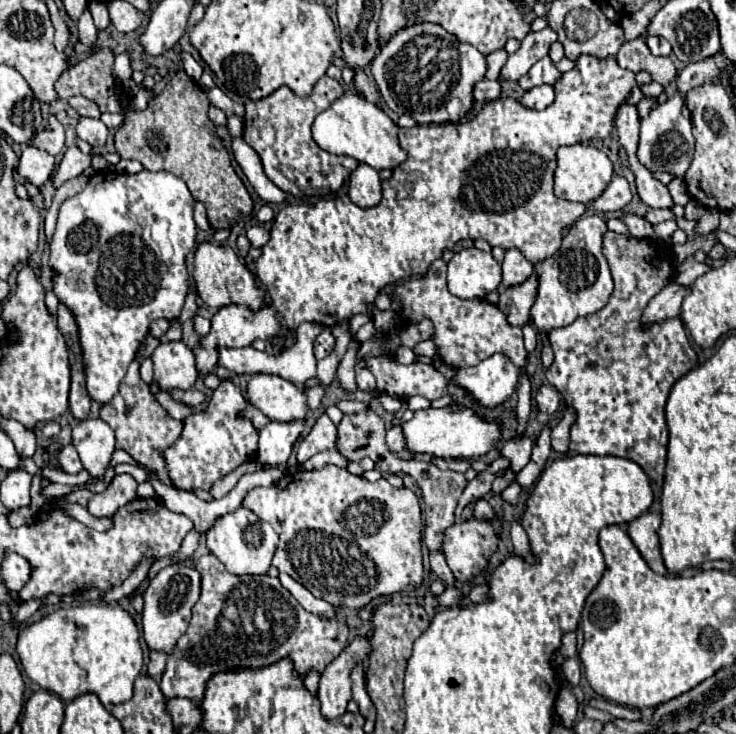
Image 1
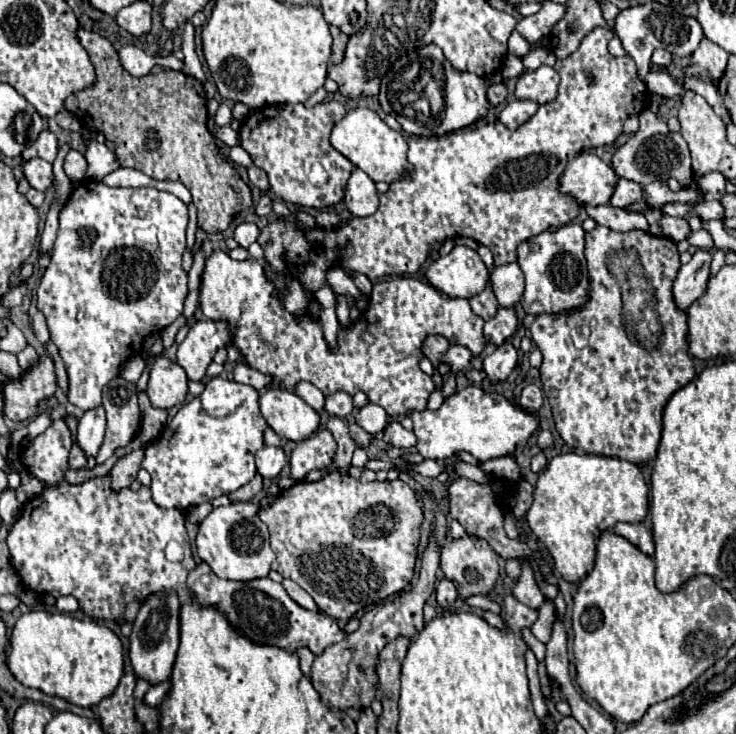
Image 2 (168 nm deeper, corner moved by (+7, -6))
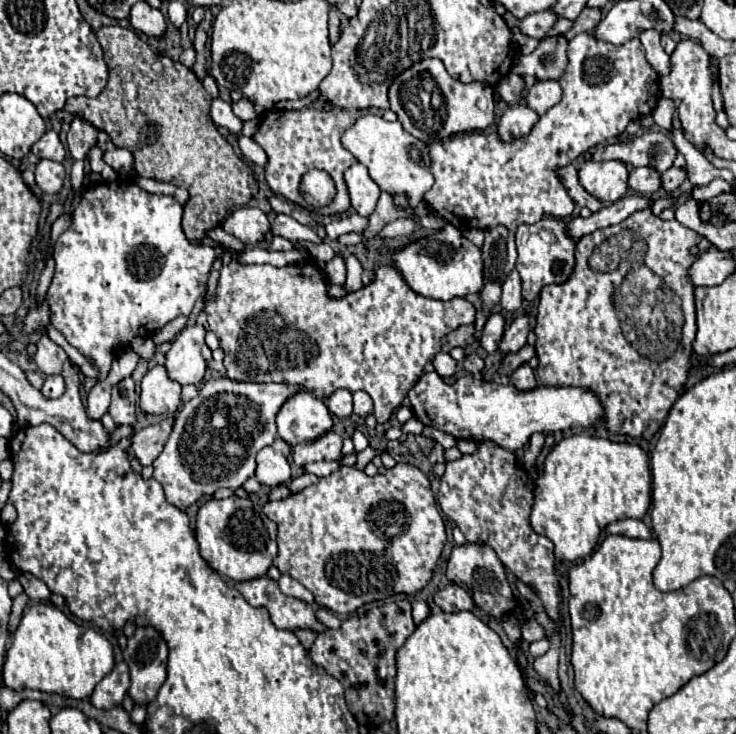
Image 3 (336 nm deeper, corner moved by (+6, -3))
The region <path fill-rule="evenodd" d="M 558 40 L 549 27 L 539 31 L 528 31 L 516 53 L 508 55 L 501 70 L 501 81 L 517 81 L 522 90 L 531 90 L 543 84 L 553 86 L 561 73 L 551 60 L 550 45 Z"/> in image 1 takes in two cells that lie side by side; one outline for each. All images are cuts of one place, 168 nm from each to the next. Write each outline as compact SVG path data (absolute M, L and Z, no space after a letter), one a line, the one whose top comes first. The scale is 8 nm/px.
M549 27L539 31L528 31L516 53L508 55L501 70L501 81L517 81L530 70L530 67L544 56L549 55L550 45L558 40L554 30Z
M550 55L544 56L535 62L530 67L530 70L517 80L522 90L531 90L536 86L543 86L543 84L553 86L561 77L560 70L556 68L554 61L551 60Z

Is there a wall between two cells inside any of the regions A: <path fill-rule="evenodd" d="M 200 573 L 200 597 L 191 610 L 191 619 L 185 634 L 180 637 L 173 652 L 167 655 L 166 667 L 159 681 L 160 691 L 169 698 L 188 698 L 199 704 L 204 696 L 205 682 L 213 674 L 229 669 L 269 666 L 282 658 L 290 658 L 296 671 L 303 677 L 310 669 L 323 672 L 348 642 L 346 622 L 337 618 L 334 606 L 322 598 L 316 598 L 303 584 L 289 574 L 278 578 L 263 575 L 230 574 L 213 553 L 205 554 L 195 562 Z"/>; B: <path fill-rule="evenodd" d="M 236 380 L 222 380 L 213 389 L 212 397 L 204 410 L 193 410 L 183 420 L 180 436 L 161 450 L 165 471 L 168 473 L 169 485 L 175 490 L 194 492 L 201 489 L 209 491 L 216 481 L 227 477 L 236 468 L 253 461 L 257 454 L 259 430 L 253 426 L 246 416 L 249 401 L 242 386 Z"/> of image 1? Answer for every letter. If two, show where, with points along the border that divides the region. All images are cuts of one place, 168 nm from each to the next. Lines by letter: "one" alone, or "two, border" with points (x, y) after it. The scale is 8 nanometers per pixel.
A: two, border (278, 577), (281, 585), (305, 609), (324, 617), (335, 617)
B: one

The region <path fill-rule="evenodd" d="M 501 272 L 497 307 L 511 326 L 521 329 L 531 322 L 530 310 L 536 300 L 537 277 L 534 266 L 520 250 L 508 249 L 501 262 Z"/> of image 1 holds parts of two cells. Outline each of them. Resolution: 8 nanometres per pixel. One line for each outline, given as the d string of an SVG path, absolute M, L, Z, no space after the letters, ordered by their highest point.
M508 249L505 251L504 259L501 262L502 283L499 290L505 290L511 286L526 282L534 273L532 262L521 254L520 250Z
M535 273L522 284L500 290L497 307L501 313L505 314L511 326L517 326L521 329L531 322L530 310L532 303L536 300L536 293L537 277Z

